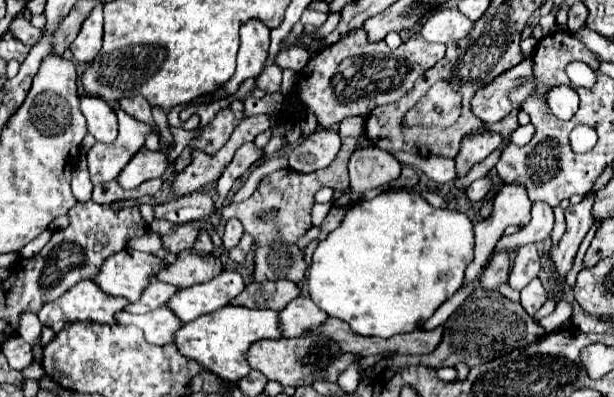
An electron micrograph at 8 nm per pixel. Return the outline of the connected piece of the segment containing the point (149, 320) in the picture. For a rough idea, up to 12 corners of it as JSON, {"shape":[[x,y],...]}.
{"shape":[[167,308],[117,312],[119,324],[143,330],[149,344],[171,344],[181,322]]}

